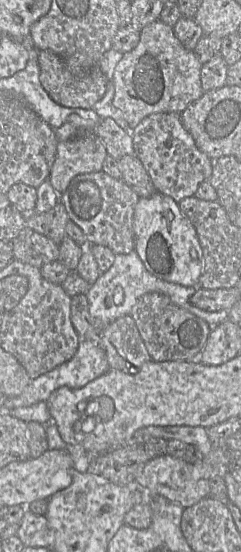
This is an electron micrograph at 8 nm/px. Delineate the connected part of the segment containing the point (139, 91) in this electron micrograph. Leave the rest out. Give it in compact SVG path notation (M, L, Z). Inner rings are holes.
M160 20L152 22L140 31L138 45L130 52L123 54L115 67L113 75L115 92L112 104L122 112L131 130L145 117L154 113L176 112L181 114L190 103L198 100L204 94L200 78L202 66L194 52L185 49L177 39L173 27Z

